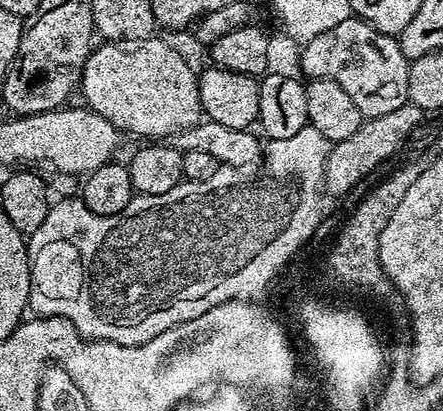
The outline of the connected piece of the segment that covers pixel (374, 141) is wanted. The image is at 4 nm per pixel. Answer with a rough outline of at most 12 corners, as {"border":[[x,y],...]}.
{"border":[[407,102],[333,143],[324,179],[346,194],[397,152],[424,112]]}

